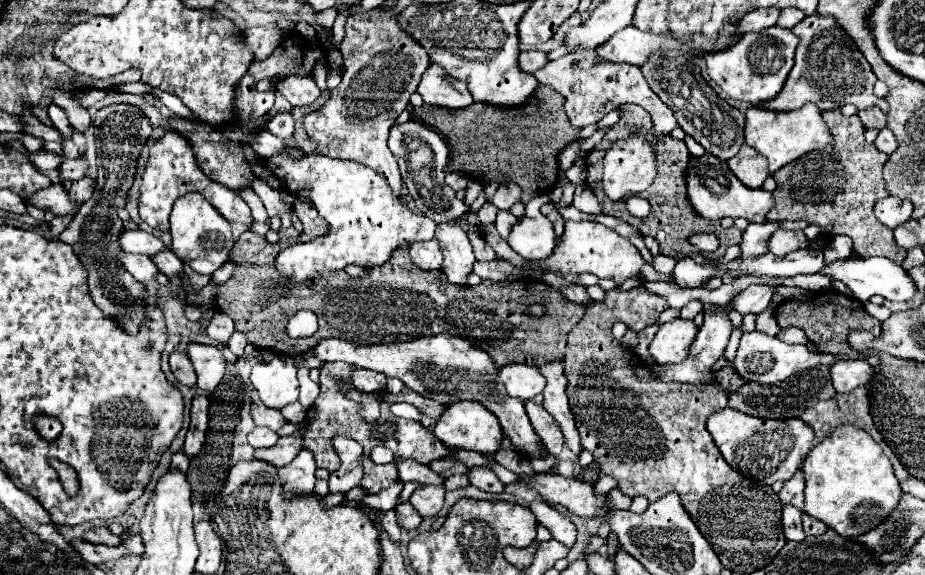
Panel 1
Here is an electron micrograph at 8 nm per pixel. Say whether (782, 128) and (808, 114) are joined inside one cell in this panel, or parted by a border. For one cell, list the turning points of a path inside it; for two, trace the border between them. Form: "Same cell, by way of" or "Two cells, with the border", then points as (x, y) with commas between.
Same cell, by way of (795, 120)

